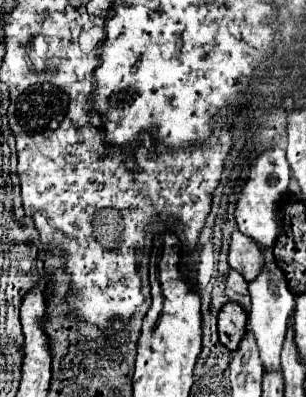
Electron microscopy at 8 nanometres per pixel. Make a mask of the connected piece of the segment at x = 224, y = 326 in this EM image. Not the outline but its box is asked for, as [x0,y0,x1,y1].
[218,302,246,350]

